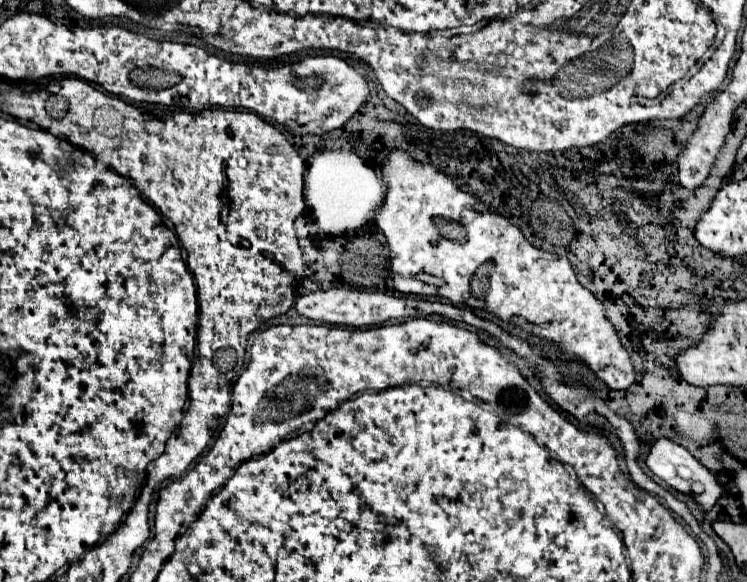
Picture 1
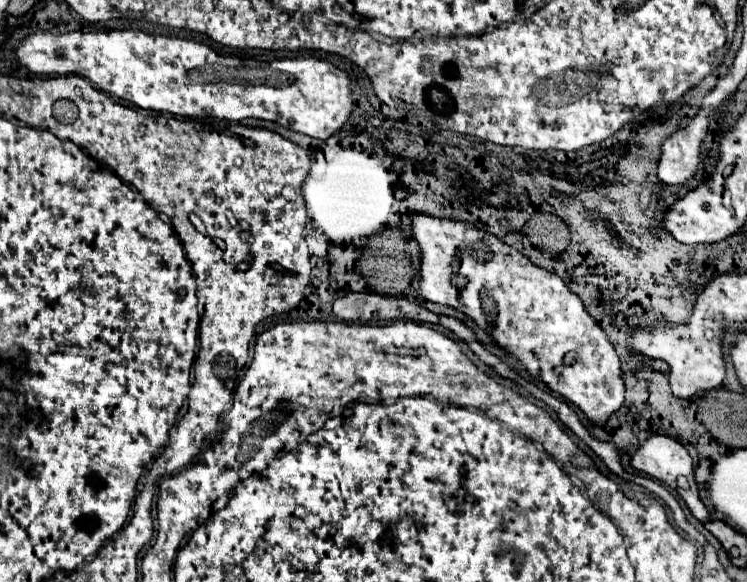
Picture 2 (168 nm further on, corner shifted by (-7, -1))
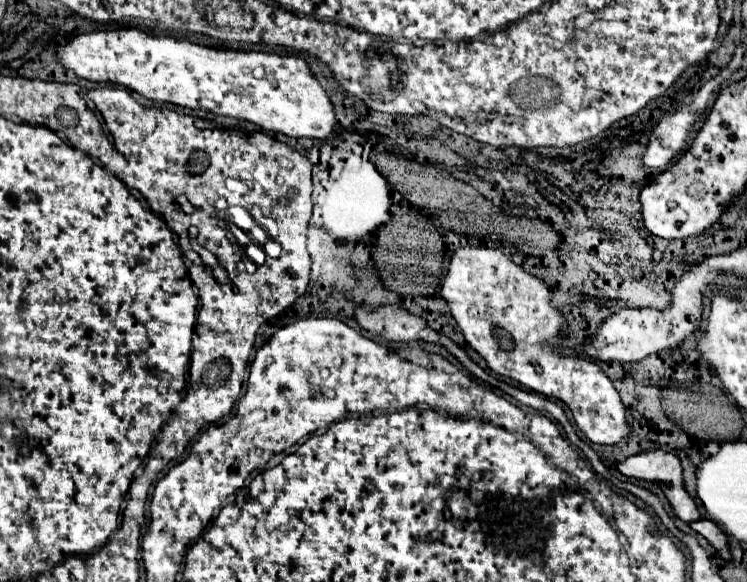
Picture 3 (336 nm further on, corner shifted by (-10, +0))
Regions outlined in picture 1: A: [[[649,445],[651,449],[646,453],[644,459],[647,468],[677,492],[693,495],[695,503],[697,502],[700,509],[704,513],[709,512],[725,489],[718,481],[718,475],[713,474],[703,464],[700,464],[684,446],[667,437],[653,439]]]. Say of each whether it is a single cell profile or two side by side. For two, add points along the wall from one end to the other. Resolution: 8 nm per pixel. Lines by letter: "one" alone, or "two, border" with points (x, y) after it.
A: one

